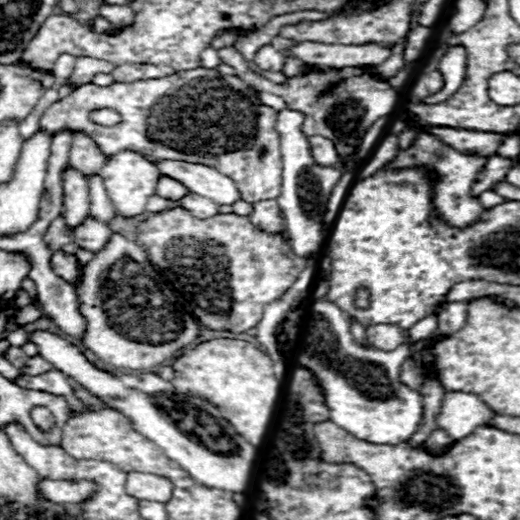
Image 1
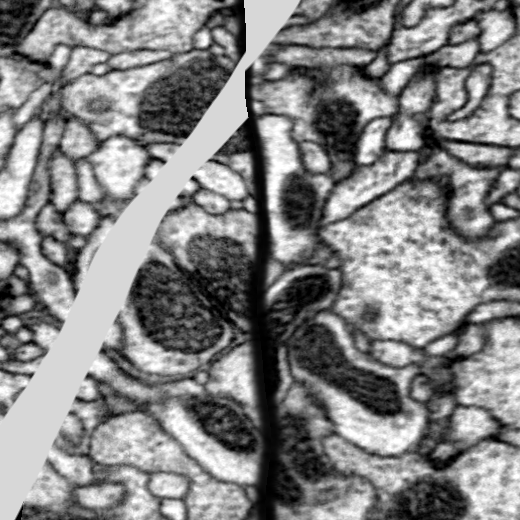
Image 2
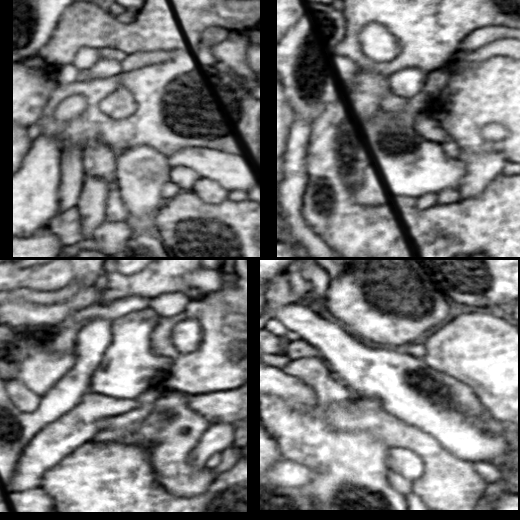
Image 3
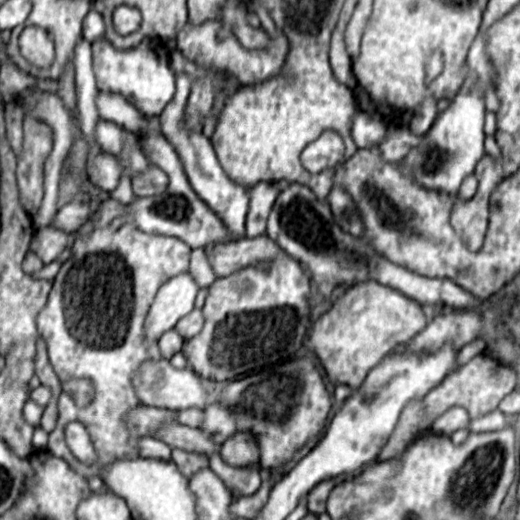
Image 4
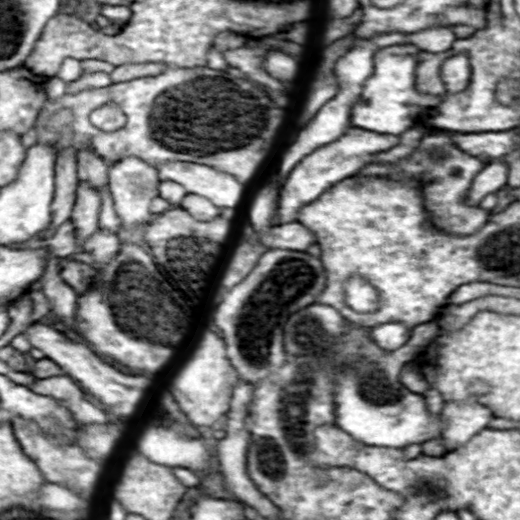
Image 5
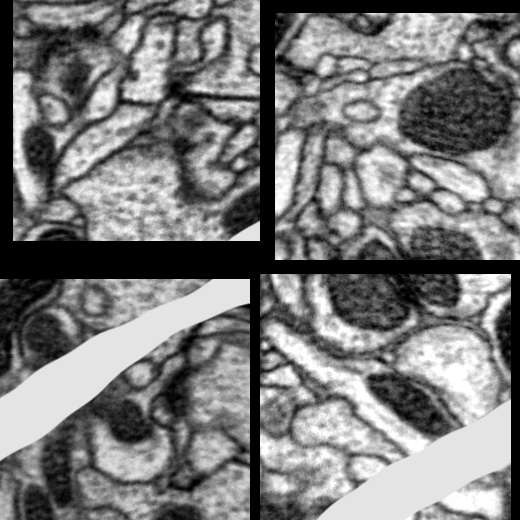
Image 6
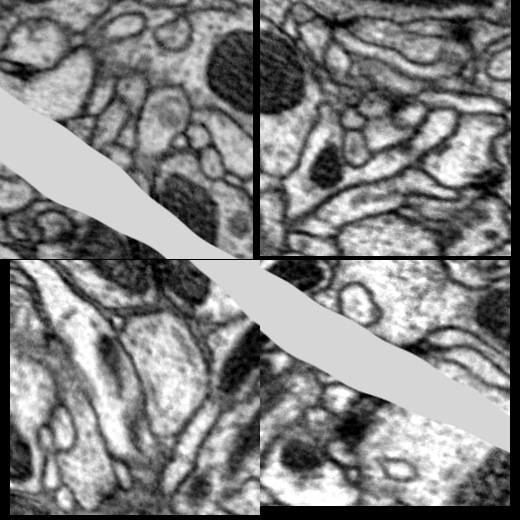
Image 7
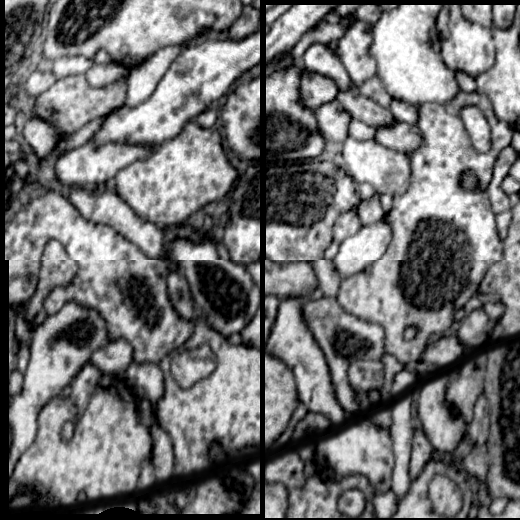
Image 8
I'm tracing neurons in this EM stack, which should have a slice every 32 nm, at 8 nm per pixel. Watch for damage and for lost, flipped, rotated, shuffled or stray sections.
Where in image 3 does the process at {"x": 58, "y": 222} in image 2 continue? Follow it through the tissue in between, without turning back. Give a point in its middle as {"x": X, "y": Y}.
{"x": 67, "y": 226}

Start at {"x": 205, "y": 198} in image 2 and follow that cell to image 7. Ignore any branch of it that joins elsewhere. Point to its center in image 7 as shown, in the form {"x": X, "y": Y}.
{"x": 210, "y": 161}

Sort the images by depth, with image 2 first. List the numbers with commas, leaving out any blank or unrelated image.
2, 1, 6, 5, 3, 7, 4, 8

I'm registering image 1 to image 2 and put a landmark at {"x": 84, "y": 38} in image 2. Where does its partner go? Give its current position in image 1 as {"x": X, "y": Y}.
{"x": 88, "y": 47}

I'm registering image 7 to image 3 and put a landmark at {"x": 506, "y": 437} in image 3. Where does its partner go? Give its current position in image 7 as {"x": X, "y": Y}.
{"x": 151, "y": 454}

